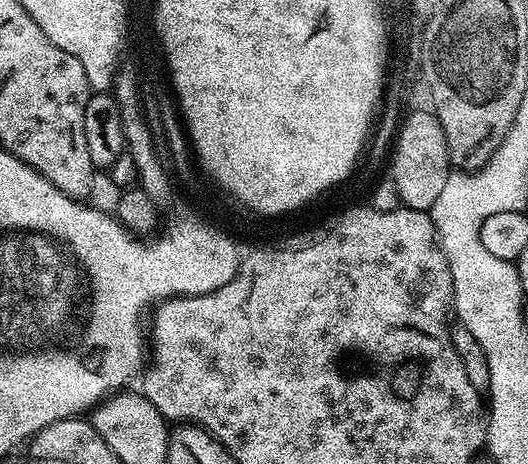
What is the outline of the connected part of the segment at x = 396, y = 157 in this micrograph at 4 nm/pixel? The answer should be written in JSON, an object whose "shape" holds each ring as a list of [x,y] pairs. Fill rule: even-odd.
{"shape":[[[423,110],[418,116],[413,116],[405,132],[402,132],[400,145],[394,147],[391,163],[391,179],[402,205],[420,212],[429,212],[435,198],[439,198],[443,191],[443,186],[447,186],[447,178],[451,174],[447,138],[443,134],[443,126],[439,126],[432,111]]]}

